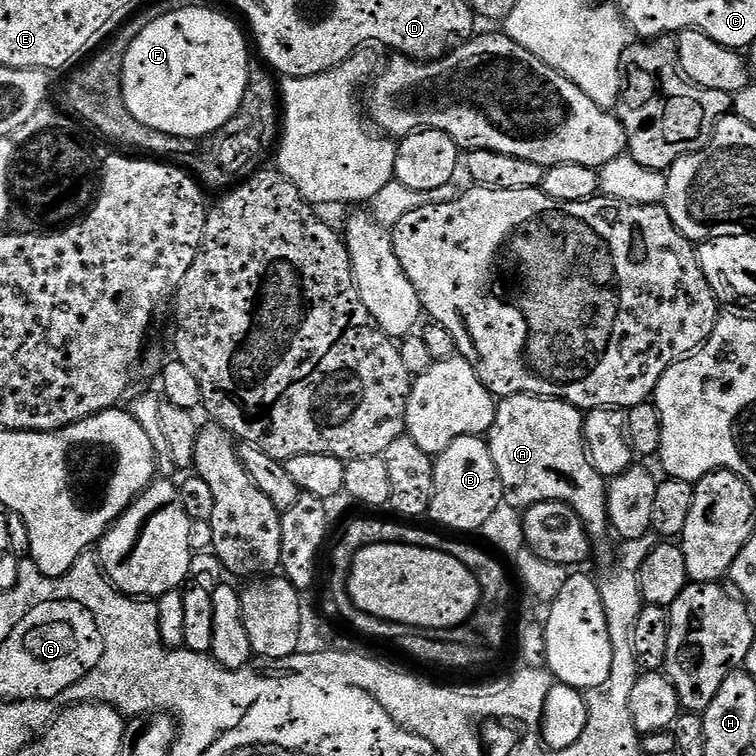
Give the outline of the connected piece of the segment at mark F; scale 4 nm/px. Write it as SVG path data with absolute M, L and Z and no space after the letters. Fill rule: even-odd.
M199 6L174 10L173 13L168 13L164 17L158 18L157 21L151 22L134 38L134 42L124 59L124 71L120 78L120 86L124 90L126 110L130 110L130 114L134 114L134 118L138 118L138 122L142 122L142 126L150 126L162 134L170 134L178 138L190 138L193 142L215 134L222 126L226 126L226 122L230 122L230 118L236 116L236 112L244 104L244 95L250 87L250 81L248 81L248 44L250 48L250 40L246 32L245 36L243 30L230 17L223 16L222 13L215 12L212 8L199 8Z

